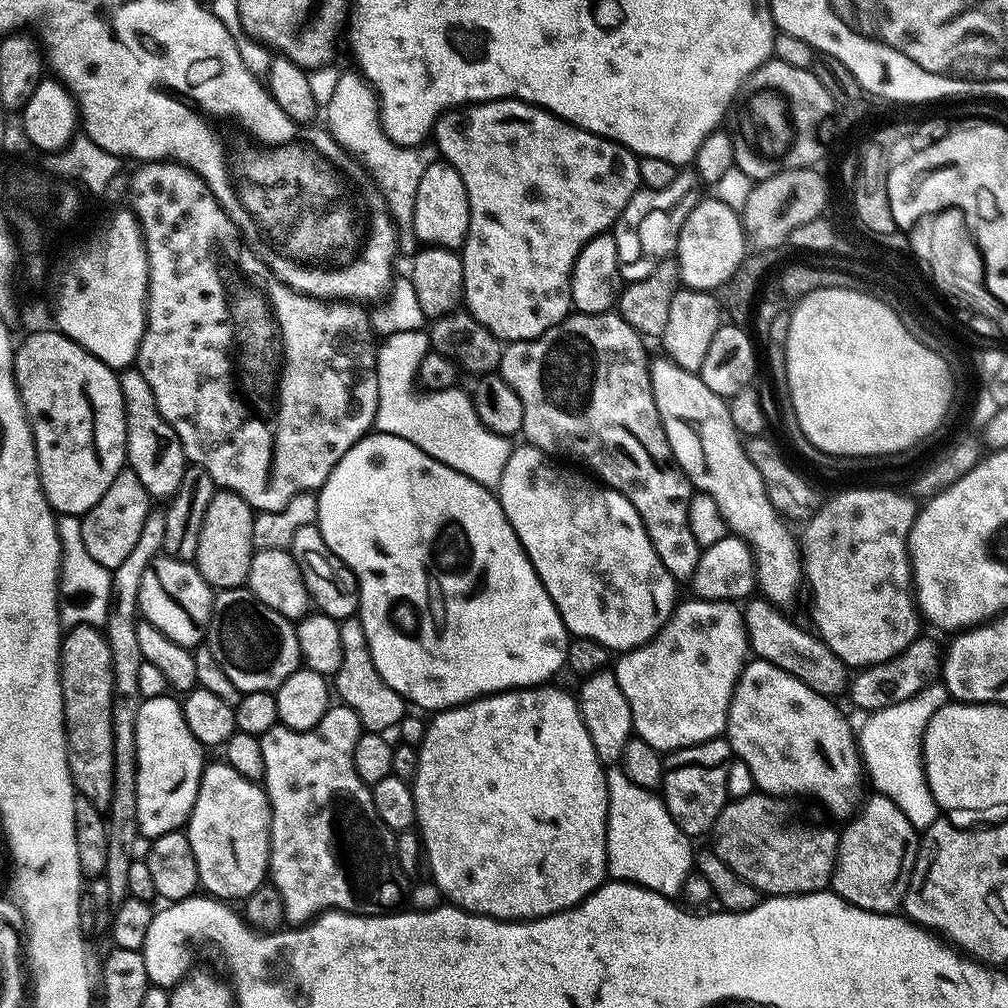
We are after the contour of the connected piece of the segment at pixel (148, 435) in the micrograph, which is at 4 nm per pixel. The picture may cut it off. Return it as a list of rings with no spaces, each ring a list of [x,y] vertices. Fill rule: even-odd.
[[[124,370],[119,373],[122,402],[126,410],[126,450],[127,467],[138,474],[138,482],[146,486],[149,497],[156,496],[161,502],[167,501],[182,486],[185,468],[189,467],[188,457],[182,450],[182,442],[178,434],[162,418],[158,410],[158,402],[154,402],[154,390],[150,390],[150,382],[142,378],[139,370]]]

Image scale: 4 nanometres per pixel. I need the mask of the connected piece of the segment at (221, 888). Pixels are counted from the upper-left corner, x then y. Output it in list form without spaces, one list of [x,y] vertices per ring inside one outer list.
[[[205,763],[198,786],[198,798],[194,802],[194,810],[188,819],[186,831],[190,838],[190,850],[194,850],[194,862],[198,866],[200,888],[207,895],[225,902],[240,902],[244,897],[254,894],[254,890],[258,890],[260,884],[265,883],[269,875],[271,829],[272,811],[268,794],[263,787],[255,780],[242,778],[238,770],[226,763]]]

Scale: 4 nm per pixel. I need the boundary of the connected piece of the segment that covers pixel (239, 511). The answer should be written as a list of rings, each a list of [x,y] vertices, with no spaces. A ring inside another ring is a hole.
[[[229,488],[217,490],[206,506],[206,518],[202,518],[202,534],[198,534],[198,554],[194,561],[198,574],[205,578],[212,576],[247,577],[252,561],[254,518],[256,512],[248,505],[246,498],[234,494]]]

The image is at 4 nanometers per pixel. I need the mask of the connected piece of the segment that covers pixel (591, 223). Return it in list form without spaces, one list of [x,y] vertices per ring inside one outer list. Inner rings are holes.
[[[487,100],[484,104],[469,104],[459,110],[445,112],[436,122],[434,129],[434,141],[436,140],[436,148],[439,155],[450,166],[454,166],[454,170],[458,170],[458,174],[462,177],[462,182],[466,186],[466,198],[470,198],[470,226],[468,233],[464,239],[464,246],[462,249],[462,257],[464,263],[464,286],[462,295],[463,307],[471,314],[478,322],[482,322],[482,326],[486,326],[486,330],[490,330],[490,334],[494,334],[501,342],[511,342],[513,340],[529,340],[530,338],[538,338],[546,330],[550,330],[550,326],[554,326],[558,322],[562,322],[573,311],[572,295],[570,294],[570,282],[572,281],[572,267],[578,258],[578,254],[582,250],[582,246],[586,246],[586,242],[590,242],[590,238],[595,236],[603,236],[615,225],[618,217],[622,214],[622,210],[626,210],[626,206],[630,202],[630,198],[634,198],[634,194],[639,192],[642,185],[640,182],[640,175],[638,174],[638,166],[640,165],[636,153],[631,152],[630,149],[622,147],[618,142],[602,138],[593,132],[582,130],[578,126],[568,124],[562,118],[558,118],[553,112],[547,112],[545,108],[535,108],[533,104],[527,104],[521,100]]]

